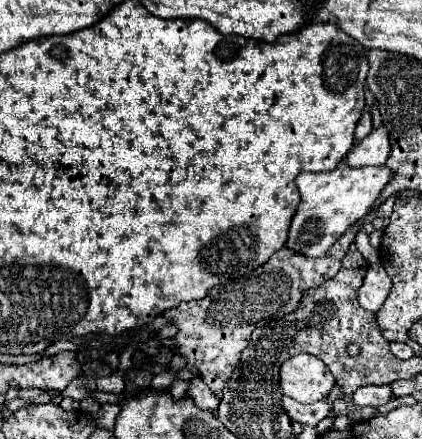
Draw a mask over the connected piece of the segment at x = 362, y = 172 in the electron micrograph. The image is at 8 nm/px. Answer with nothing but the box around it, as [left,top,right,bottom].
[287,162,393,258]

